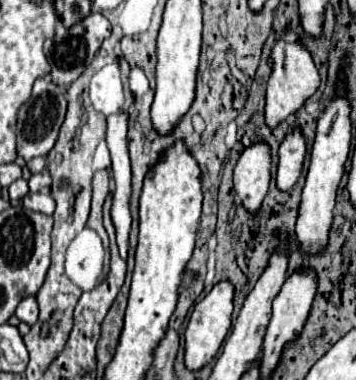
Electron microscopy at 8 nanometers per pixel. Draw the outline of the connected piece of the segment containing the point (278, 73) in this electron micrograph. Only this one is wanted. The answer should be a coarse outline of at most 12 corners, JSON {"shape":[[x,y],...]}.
{"shape":[[277,39],[265,121],[277,127],[319,87],[309,49]]}

